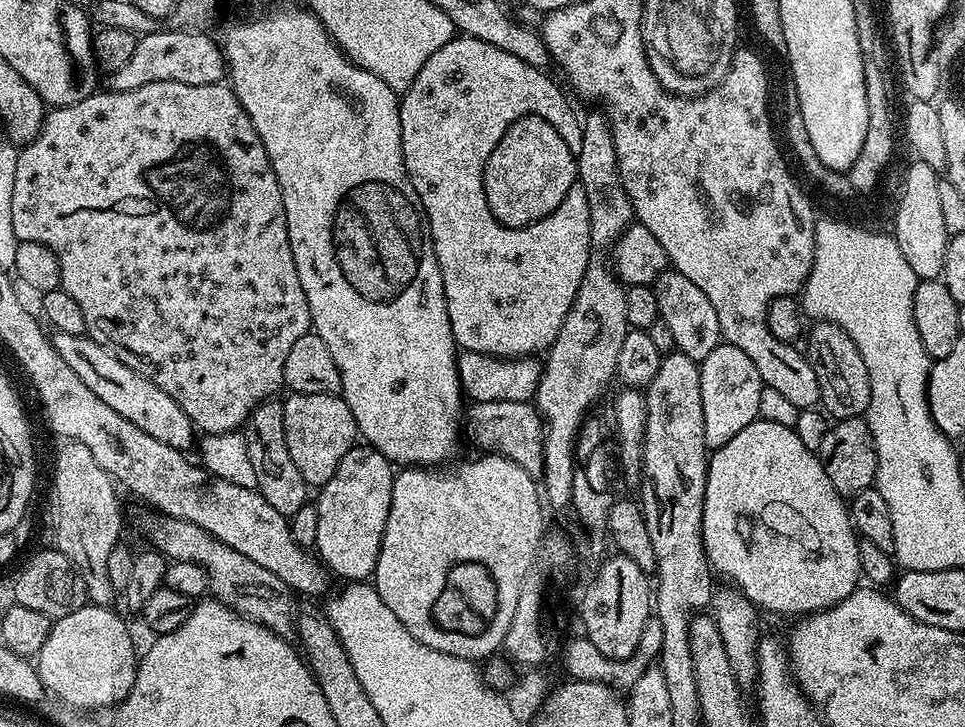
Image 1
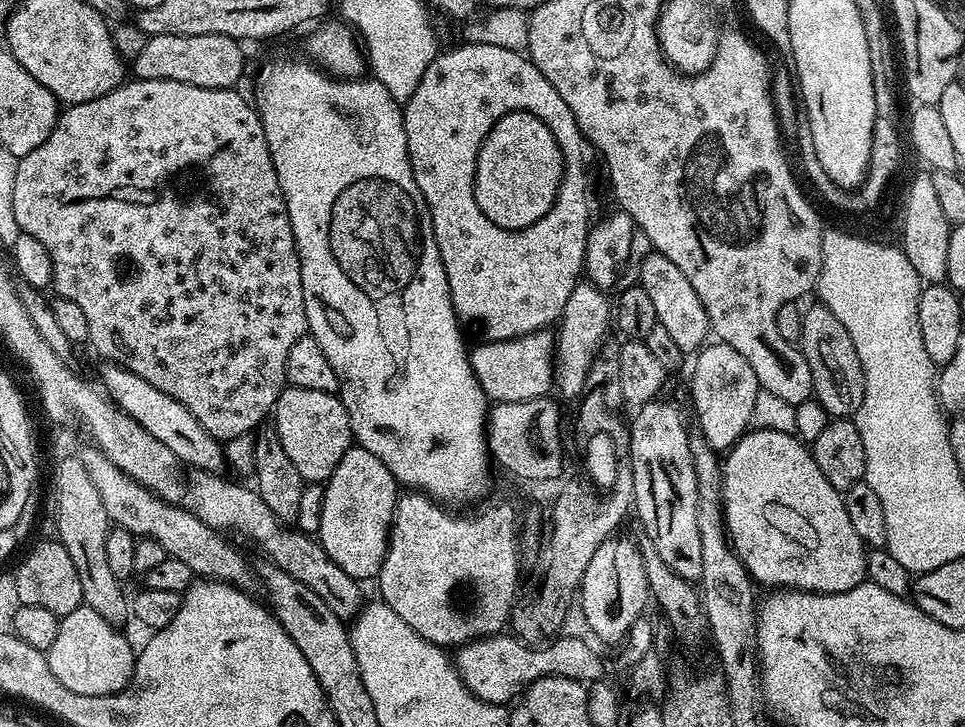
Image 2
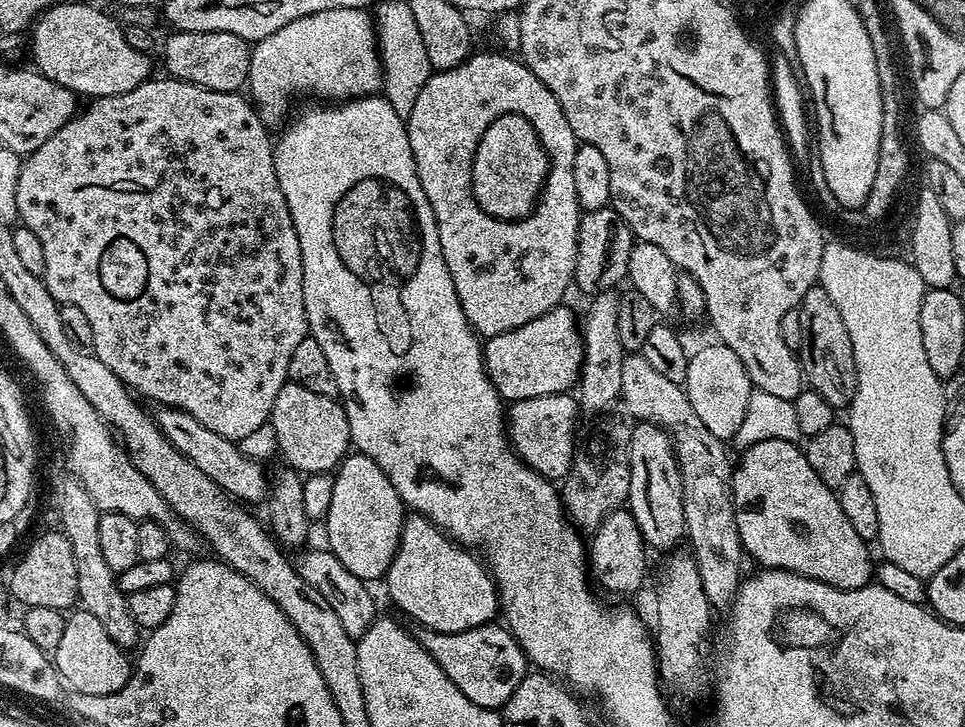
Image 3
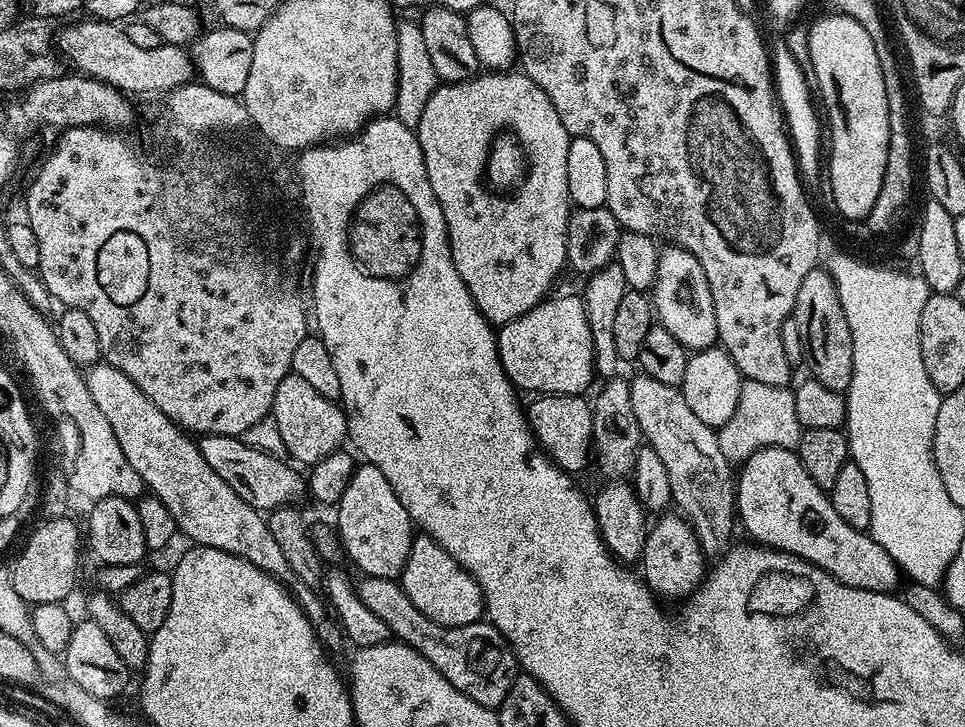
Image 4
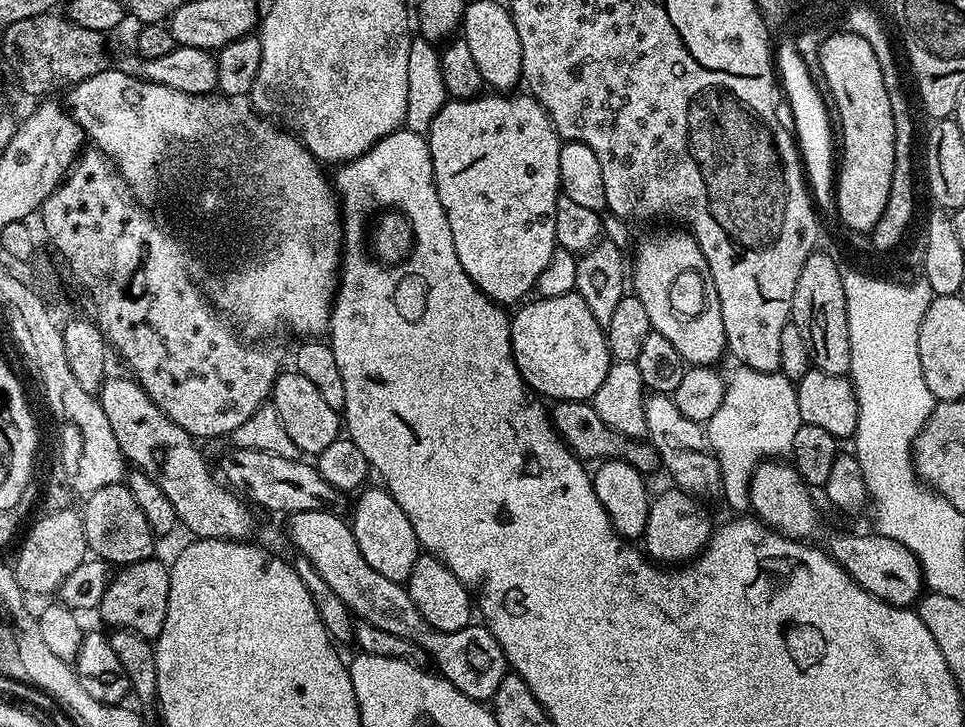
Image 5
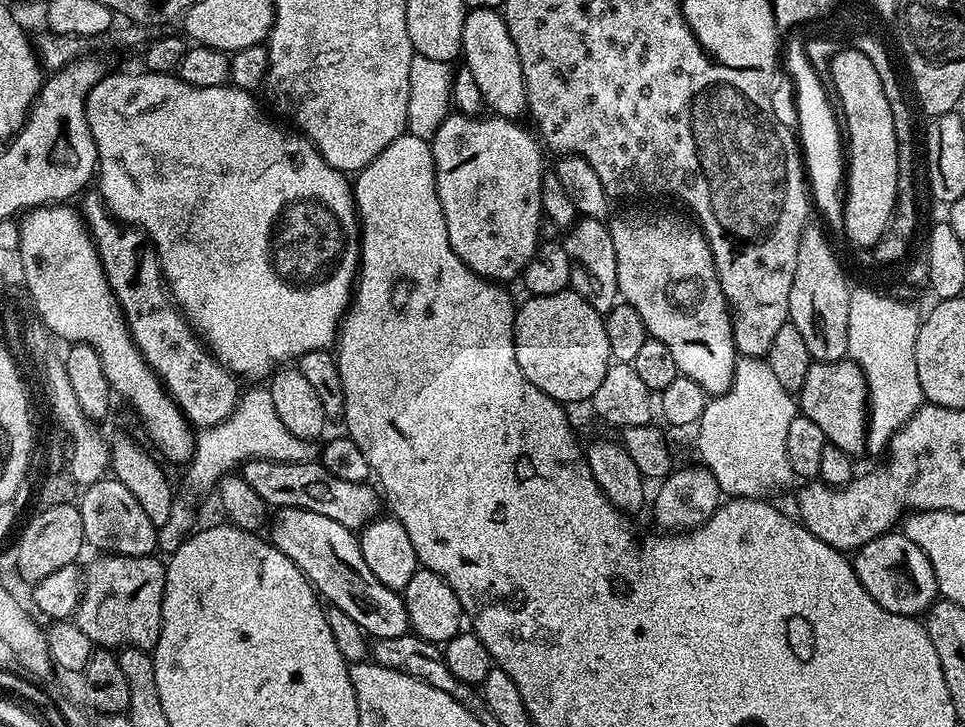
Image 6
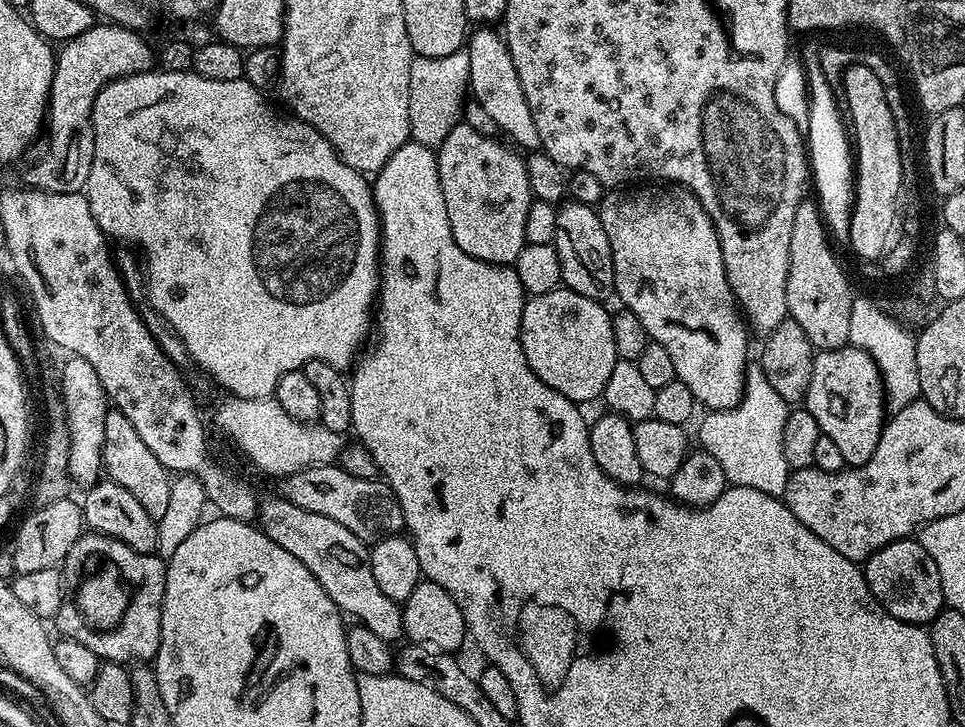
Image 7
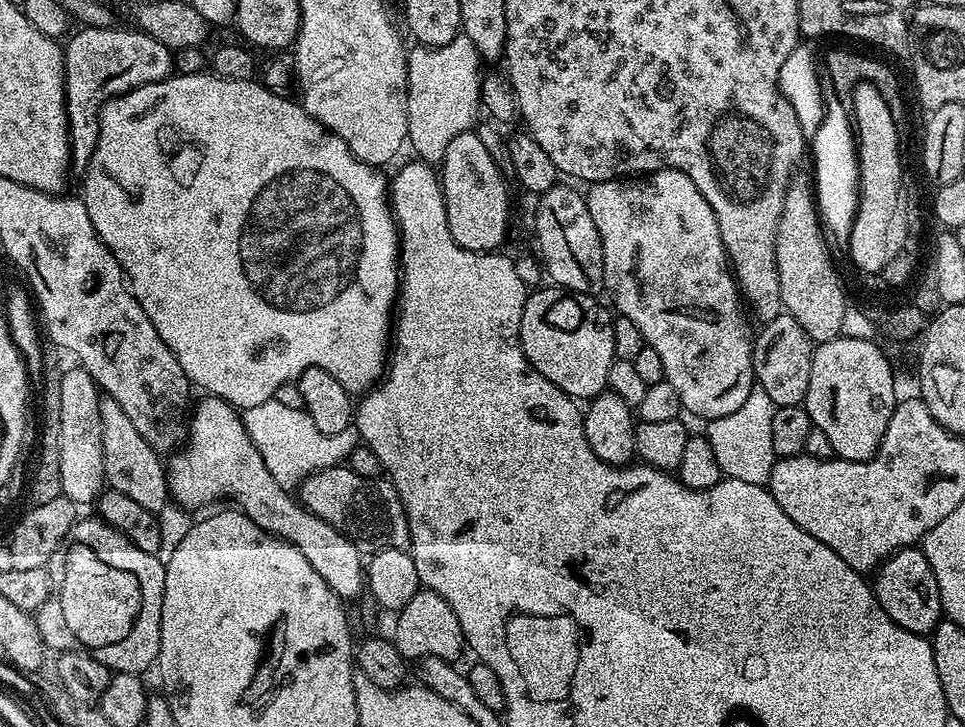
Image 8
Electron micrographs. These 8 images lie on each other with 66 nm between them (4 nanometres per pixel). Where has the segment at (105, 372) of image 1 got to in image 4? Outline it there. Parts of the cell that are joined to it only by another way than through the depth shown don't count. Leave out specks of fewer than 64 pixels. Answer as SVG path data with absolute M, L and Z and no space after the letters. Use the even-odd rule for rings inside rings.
M202 436L198 443L210 470L214 470L214 474L218 474L218 478L222 478L242 502L261 510L271 510L292 506L300 502L296 500L305 499L305 473L291 463L283 464L285 461L281 457L250 447L239 436Z

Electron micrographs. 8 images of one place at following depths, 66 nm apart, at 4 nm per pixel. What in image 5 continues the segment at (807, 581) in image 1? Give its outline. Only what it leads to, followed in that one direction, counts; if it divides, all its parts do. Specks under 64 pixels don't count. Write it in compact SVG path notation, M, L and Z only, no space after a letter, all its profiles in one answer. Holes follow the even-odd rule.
M779 459L765 460L754 470L748 484L748 503L755 519L764 521L769 528L794 540L807 541L820 524L820 512L812 501L813 493L791 463ZM879 534L871 535L872 536L836 536L829 544L826 544L826 548L832 559L841 564L847 576L854 582L858 582L858 586L862 586L862 590L874 594L874 598L885 600L887 604L893 604L899 608L907 608L915 605L916 601L919 600L922 595L920 563L916 561L916 556L910 550L906 550L906 546L902 546L890 538Z

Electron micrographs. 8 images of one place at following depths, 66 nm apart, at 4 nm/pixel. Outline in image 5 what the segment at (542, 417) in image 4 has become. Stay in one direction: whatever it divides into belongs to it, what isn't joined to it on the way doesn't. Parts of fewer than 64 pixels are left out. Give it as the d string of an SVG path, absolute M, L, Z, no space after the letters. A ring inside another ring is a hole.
M561 400L551 409L550 419L557 436L563 440L564 445L575 456L580 457L581 461L596 462L601 458L624 460L630 466L634 466L634 470L638 470L642 474L649 474L648 472L661 467L660 455L656 452L655 446L647 439L632 439L611 429L595 413L591 403L579 400Z

